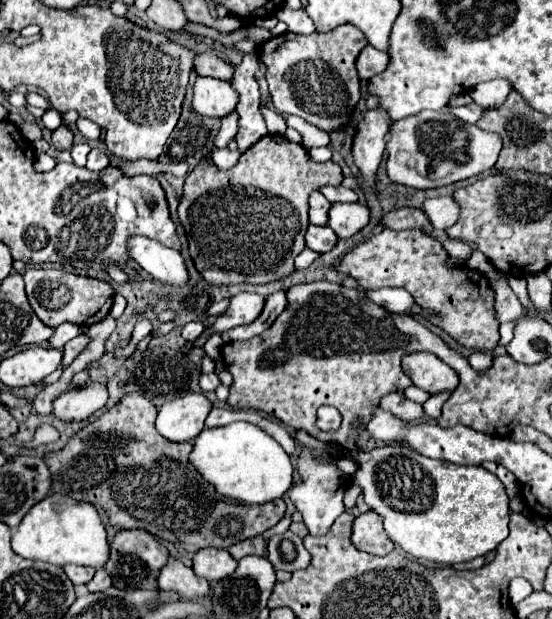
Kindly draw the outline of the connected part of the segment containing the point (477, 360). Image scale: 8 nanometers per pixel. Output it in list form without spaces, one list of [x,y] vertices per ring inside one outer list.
[[[474,352],[470,358],[468,358],[468,364],[472,366],[476,372],[484,372],[484,370],[488,370],[490,366],[492,366],[492,356],[490,354],[486,354],[486,352]]]

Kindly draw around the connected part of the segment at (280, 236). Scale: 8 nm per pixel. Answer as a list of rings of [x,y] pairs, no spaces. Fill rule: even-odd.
[[[268,134],[268,136],[260,138],[256,144],[252,144],[240,156],[240,160],[236,162],[236,166],[232,166],[228,170],[220,170],[216,164],[206,162],[206,158],[200,158],[200,162],[194,166],[194,170],[188,174],[188,178],[184,182],[184,194],[182,194],[180,206],[178,206],[178,218],[180,218],[182,228],[186,232],[188,250],[190,250],[190,256],[194,260],[194,264],[196,264],[196,270],[200,272],[200,276],[208,284],[214,284],[214,286],[224,286],[224,284],[268,284],[268,282],[274,282],[274,280],[288,278],[294,272],[294,258],[306,248],[306,244],[304,244],[304,232],[308,228],[308,212],[306,212],[306,206],[308,206],[310,192],[320,190],[326,184],[334,186],[334,184],[340,184],[340,182],[342,182],[342,170],[340,170],[338,164],[334,164],[332,160],[328,160],[328,162],[314,162],[310,158],[310,154],[300,144],[292,144],[284,136],[278,136],[278,134],[274,134],[274,136]]]

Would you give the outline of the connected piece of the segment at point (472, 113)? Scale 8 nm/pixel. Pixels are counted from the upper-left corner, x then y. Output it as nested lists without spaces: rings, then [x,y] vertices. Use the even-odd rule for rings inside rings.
[[[472,102],[470,106],[462,106],[462,108],[450,108],[450,112],[454,116],[458,116],[460,120],[470,122],[470,124],[476,124],[480,120],[480,116],[482,116],[482,108],[476,102]]]

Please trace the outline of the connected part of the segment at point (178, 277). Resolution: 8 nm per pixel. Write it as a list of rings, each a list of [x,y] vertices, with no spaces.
[[[132,236],[128,240],[128,256],[142,266],[150,276],[172,284],[184,286],[188,282],[188,272],[178,250],[160,244],[158,240],[146,236]]]

